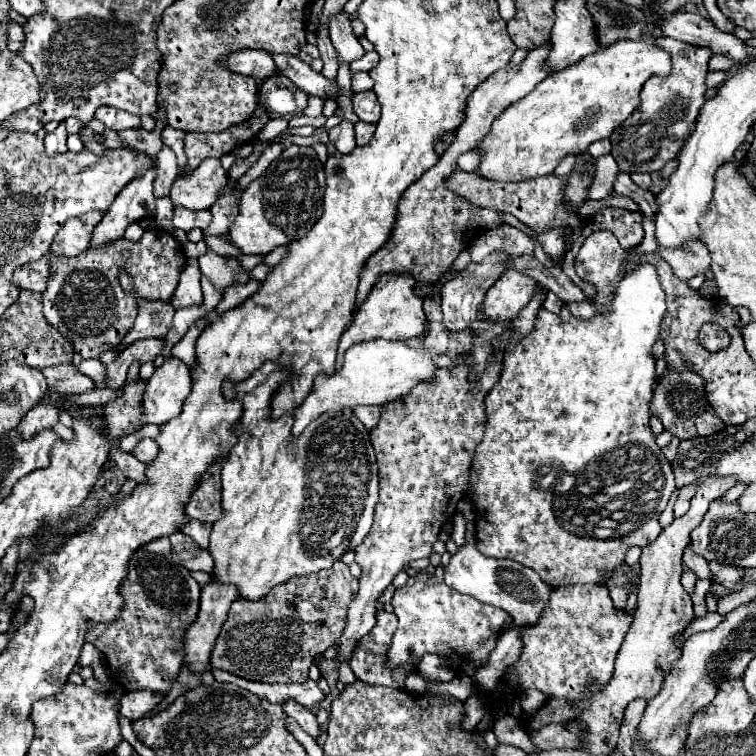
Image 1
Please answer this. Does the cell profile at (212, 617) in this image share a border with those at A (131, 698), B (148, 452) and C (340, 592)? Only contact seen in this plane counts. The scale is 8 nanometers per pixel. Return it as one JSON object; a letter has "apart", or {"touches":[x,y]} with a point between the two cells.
{"A":"apart","B":"apart","C":{"touches":[219,632]}}

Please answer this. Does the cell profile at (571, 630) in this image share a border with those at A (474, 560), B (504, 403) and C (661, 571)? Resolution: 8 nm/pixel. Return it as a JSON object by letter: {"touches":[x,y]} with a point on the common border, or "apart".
{"A":{"touches":[541,613]},"B":{"touches":[576,583]},"C":{"touches":[615,656]}}

